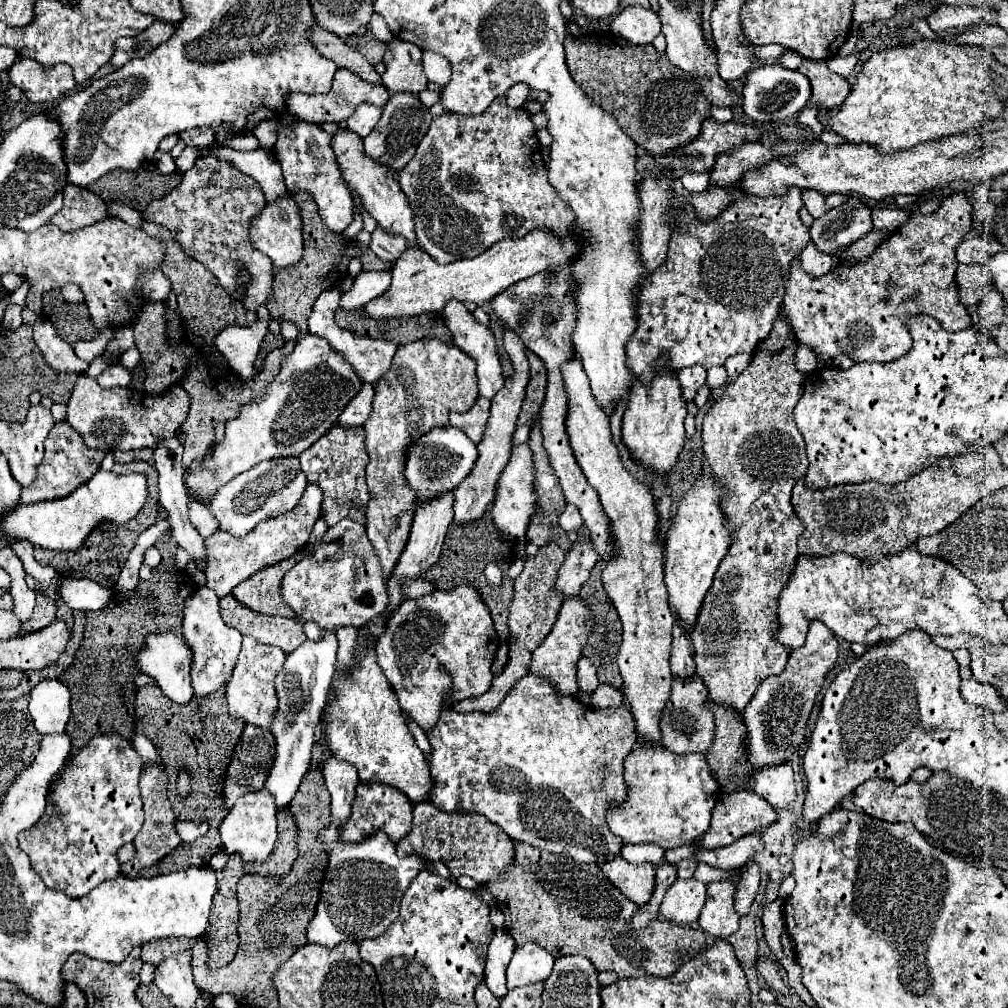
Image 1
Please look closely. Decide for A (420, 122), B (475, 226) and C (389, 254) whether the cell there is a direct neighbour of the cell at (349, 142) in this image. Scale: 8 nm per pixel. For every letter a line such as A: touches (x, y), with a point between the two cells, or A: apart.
A: touches (375, 160)
B: touches (411, 207)
C: touches (394, 234)

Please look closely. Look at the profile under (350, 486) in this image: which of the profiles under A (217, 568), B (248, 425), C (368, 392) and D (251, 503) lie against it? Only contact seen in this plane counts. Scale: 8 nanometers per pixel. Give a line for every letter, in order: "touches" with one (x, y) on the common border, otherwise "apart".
A: touches (322, 495)
B: touches (316, 440)
C: touches (349, 427)
D: touches (302, 469)

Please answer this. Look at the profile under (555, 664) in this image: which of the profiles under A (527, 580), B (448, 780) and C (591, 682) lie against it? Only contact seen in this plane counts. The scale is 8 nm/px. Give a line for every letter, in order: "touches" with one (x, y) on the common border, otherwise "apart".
A: touches (546, 636)
B: touches (551, 684)
C: touches (575, 673)

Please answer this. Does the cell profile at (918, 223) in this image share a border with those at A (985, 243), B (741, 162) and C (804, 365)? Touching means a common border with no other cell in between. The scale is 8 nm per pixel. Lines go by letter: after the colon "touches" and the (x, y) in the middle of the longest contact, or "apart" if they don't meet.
A: touches (955, 250)
B: touches (786, 279)
C: touches (812, 350)

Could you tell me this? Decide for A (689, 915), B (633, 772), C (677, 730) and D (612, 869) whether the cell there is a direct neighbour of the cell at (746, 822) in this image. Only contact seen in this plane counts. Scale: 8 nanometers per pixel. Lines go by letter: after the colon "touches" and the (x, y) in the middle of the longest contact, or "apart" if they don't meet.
A: apart
B: touches (709, 820)
C: apart
D: apart

